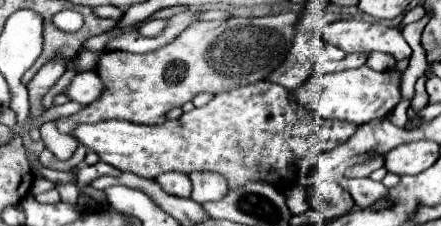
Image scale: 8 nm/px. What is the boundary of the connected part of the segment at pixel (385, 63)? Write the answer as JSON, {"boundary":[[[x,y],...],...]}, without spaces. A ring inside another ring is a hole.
{"boundary":[[[371,52],[367,56],[367,66],[373,70],[391,70],[391,68],[395,68],[395,64],[397,64],[397,60],[383,52]]]}

